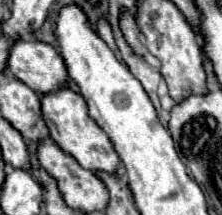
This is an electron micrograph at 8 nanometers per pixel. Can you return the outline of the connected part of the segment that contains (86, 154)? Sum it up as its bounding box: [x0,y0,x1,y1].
[41,87,119,173]

